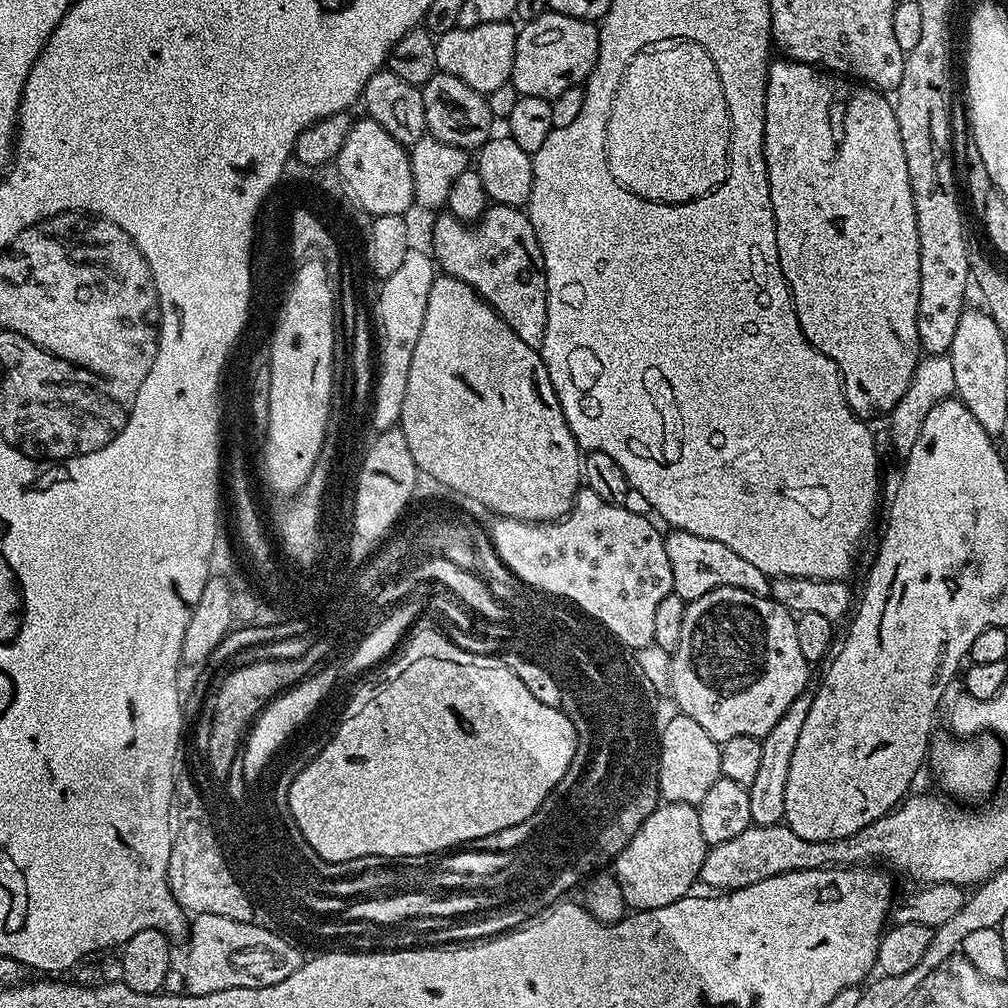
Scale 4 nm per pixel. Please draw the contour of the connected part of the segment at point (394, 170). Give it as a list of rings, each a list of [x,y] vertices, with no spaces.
[[[367,118],[357,119],[352,125],[342,150],[334,161],[345,189],[360,203],[359,207],[370,217],[394,214],[404,216],[408,207],[414,204],[414,178],[410,174],[408,148],[399,144],[378,122]]]

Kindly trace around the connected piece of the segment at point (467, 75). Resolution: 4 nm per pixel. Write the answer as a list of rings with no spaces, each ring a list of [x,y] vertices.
[[[503,20],[469,28],[457,26],[435,37],[437,69],[446,74],[454,74],[454,78],[462,78],[470,90],[485,94],[498,90],[498,86],[512,79],[517,29],[510,25],[508,20]]]

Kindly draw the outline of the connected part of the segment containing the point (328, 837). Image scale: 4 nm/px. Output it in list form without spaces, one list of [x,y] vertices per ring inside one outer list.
[[[419,661],[408,673],[400,676],[400,681],[392,684],[388,692],[380,695],[379,702],[369,702],[368,708],[358,710],[354,718],[341,719],[330,742],[317,756],[297,774],[291,777],[288,792],[288,806],[294,822],[298,822],[298,830],[302,830],[302,838],[310,842],[310,846],[324,860],[330,862],[346,862],[363,856],[428,856],[431,852],[443,853],[455,849],[462,842],[470,842],[470,838],[486,838],[486,834],[494,834],[494,830],[506,830],[506,826],[518,826],[550,795],[559,780],[566,774],[567,768],[574,758],[577,744],[577,725],[566,718],[555,706],[546,706],[546,702],[538,702],[522,678],[512,668],[502,670],[500,662],[486,664],[463,664],[462,662]]]

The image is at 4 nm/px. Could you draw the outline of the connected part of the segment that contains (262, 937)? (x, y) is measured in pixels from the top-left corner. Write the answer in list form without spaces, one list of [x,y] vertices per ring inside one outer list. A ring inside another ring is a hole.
[[[195,914],[190,920],[190,937],[187,939],[188,957],[182,963],[184,986],[187,995],[201,996],[214,994],[231,988],[261,988],[274,986],[294,974],[301,964],[298,962],[297,953],[288,945],[280,943],[275,937],[260,929],[247,928],[236,923],[234,918],[222,918],[222,914]]]

